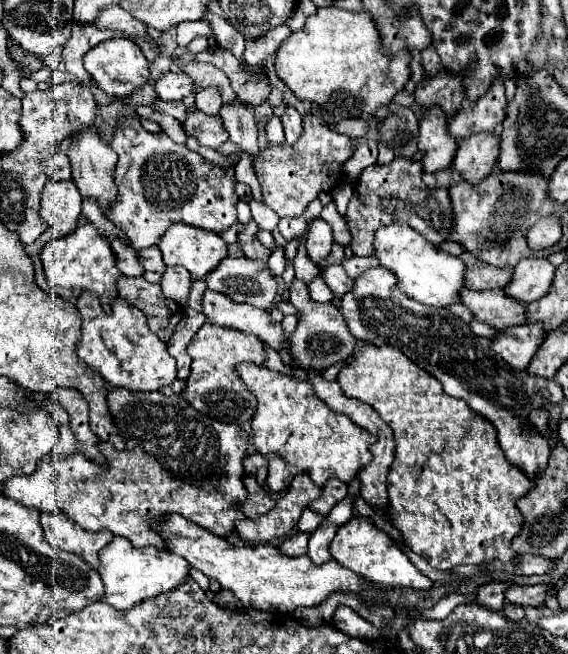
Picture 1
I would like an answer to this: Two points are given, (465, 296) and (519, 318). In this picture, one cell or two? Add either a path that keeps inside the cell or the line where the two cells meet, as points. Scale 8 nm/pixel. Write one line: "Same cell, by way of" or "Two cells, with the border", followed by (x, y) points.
Same cell, by way of (492, 302)

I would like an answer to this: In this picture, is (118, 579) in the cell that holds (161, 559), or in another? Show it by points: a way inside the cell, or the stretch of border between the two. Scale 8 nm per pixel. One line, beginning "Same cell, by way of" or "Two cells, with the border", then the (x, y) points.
Same cell, by way of (119, 582)

